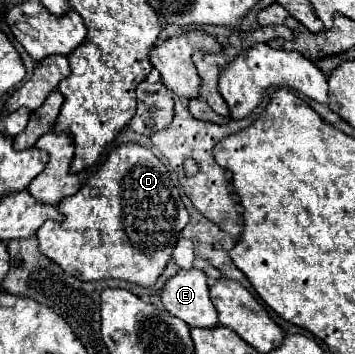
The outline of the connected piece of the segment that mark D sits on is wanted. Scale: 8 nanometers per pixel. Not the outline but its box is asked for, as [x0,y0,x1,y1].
[37,143,189,287]

